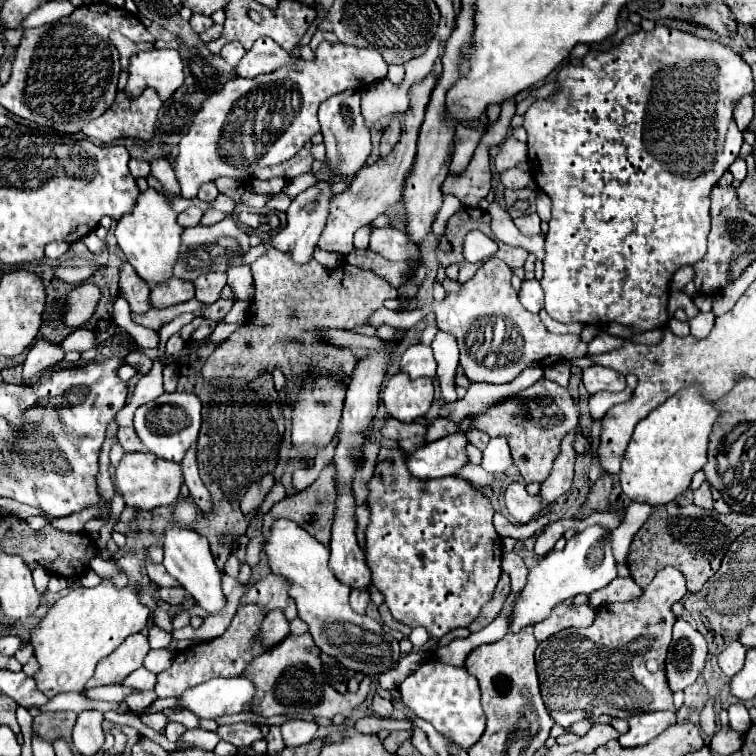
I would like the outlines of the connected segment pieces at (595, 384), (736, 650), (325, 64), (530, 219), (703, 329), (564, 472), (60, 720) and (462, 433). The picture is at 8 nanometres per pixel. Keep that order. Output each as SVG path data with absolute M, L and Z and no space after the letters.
M592 364L584 368L584 378L582 378L588 394L596 394L600 390L624 390L626 388L626 378L614 368L606 368L600 364Z
M732 642L718 654L718 664L722 672L732 678L736 672L740 672L740 666L744 666L744 658L746 658L746 646L742 646L740 642Z
M322 42L316 60L296 62L298 68L282 68L256 78L232 78L224 88L212 94L198 114L186 136L178 144L174 172L184 198L196 198L202 184L228 176L246 180L264 166L280 164L292 158L300 148L320 132L316 118L318 106L346 88L360 90L388 72L388 64L376 50L360 50L348 44Z
M528 214L528 216L516 218L514 224L516 224L516 228L518 228L522 234L526 234L526 236L540 234L540 218L538 218L538 214Z
M700 312L696 318L691 318L688 322L692 336L706 338L714 326L714 314L712 312Z
M576 430L568 432L568 436L564 436L562 444L560 444L560 454L554 460L554 468L550 472L550 476L546 478L546 482L542 484L542 498L544 504L554 502L560 494L568 492L572 486L572 478L574 478L574 460L576 460L576 452L574 452L574 440L576 440Z
M46 712L46 714L38 714L32 722L32 732L46 740L46 742L54 742L54 738L62 738L66 736L64 740L70 744L70 730L74 726L74 720L76 720L76 714L62 714L62 712Z
M464 418L460 422L460 430L454 434L448 434L436 442L430 442L422 446L420 450L414 450L412 454L406 454L406 466L414 478L420 480L432 480L442 476L454 476L466 462L466 432L474 428L472 418Z

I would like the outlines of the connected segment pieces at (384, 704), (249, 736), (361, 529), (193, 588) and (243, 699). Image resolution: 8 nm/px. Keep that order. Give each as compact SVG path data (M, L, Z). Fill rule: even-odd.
M376 694L376 696L374 696L374 712L376 712L378 716L382 716L382 718L390 718L392 712L394 712L394 706L392 706L390 700L384 700L384 698L380 698L380 696Z
M242 722L242 724L230 724L230 726L218 726L216 734L234 744L236 748L248 748L252 742L260 740L262 738L262 732L256 724L248 724L248 722Z
M366 504L358 506L356 510L356 520L358 520L358 528L356 528L356 536L358 536L358 544L364 548L364 532L366 532L366 526L370 522L370 510Z
M168 526L162 538L162 544L164 544L164 568L186 588L186 592L194 598L194 602L200 608L204 608L208 614L222 612L226 606L226 596L220 584L222 572L214 562L208 540L190 528Z
M242 674L232 678L212 678L200 686L190 688L180 698L178 708L188 708L198 718L216 718L224 714L252 710L254 696L254 682L250 682Z

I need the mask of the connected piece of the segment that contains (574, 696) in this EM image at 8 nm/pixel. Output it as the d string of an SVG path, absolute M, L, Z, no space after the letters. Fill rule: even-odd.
M666 566L656 578L644 588L642 596L628 602L614 602L596 608L596 618L588 628L566 628L552 638L546 638L536 648L536 668L540 678L540 690L548 714L562 728L572 726L582 718L596 718L600 714L610 714L616 718L632 718L642 712L652 710L674 710L672 692L664 676L664 660L672 640L672 626L676 616L672 604L680 602L686 594L686 578L680 570Z

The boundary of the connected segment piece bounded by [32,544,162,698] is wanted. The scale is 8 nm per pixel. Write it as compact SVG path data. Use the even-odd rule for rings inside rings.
M152 544L142 554L136 550L122 550L122 554L116 558L116 566L128 578L124 588L116 588L112 580L104 578L96 588L70 590L32 630L34 656L40 662L40 672L34 676L34 680L46 698L54 698L60 692L84 692L96 664L112 654L126 640L126 636L140 632L146 626L150 608L138 600L138 592L144 588L142 580L146 562L162 562L162 544Z

